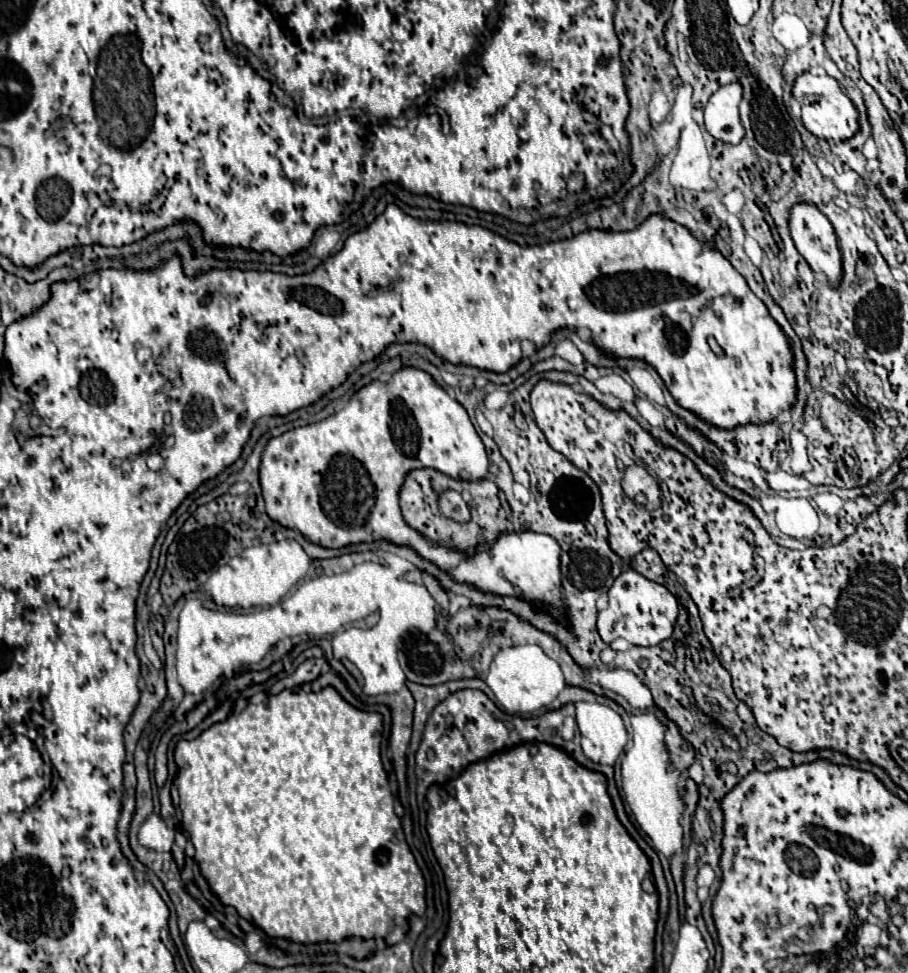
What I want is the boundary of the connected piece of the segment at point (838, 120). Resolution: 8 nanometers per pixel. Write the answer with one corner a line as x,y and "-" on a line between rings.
809,71
797,75
793,83
793,97
801,101
803,109
803,125
807,131
811,131
815,137
825,139
825,141
843,141
853,137
859,131
859,115
855,105
845,97
839,89
837,79
829,75
813,75

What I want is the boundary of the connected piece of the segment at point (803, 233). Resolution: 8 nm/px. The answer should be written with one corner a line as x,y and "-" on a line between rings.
803,201
803,203
797,203
795,207
791,207
789,229
791,229
791,237
795,241
797,251
805,257
809,267
815,273
825,273
829,277
829,283
837,285
841,279
841,253
839,253
837,237
835,237
835,231
833,231
833,225
829,223
829,219
817,209
817,205

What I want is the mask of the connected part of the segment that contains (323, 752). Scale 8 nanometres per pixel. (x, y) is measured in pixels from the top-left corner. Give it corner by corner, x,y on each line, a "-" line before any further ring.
325,687
321,689
319,693
307,693
303,689
299,691
289,691
289,689
283,689
279,695
273,695
267,703
265,703
265,709
259,709
257,705
251,705
247,707
245,711
241,713
233,713
229,715
223,723
215,723
211,725
209,729
205,729
197,739
193,741
179,741
177,743
177,749
175,749
175,763
179,767
177,771
177,787
179,787
179,795
181,795
181,803
179,803
179,809
181,809
181,815
183,815
183,827
185,831
189,833
189,839
191,843
195,845
195,859
201,867
201,873
203,877
209,881
211,889
217,893
217,897
225,903
225,905
233,905
241,917
245,917
247,921
253,921
257,923
269,937
283,937
283,939
291,939
291,941
297,941
297,943
319,943
319,941
343,941
347,937
363,937
363,939
371,939
371,937
385,937
393,925
399,925
399,923
405,923
407,917
411,913
415,915
423,915
425,913
425,881
423,881
423,875
421,875
421,869
417,867
415,859
413,859
413,853
409,851
409,845
405,841
405,835
403,835
403,827
401,827
401,821
399,817
393,813
393,793
389,789
389,781
387,781
387,773
381,765
381,755
379,755
379,741
381,741
381,731
383,731
383,717
379,713
367,713
367,711
361,711
361,709
355,709
353,705
349,705
333,687

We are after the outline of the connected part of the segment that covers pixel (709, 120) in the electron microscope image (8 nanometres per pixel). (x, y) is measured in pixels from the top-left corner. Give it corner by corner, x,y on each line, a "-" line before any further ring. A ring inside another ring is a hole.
729,83
721,87
705,107
705,127
707,131
725,141
725,143
739,143
745,135
743,125
739,121
739,103
743,97
741,83

